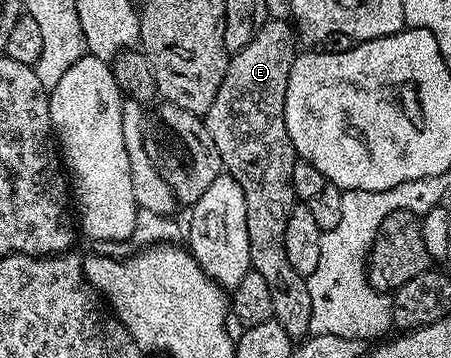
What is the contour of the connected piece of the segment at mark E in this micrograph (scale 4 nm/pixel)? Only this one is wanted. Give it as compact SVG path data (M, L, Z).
M269 18L260 26L256 38L244 50L230 56L224 70L224 82L212 98L212 106L204 113L206 128L220 150L222 167L244 190L248 206L248 250L250 266L264 277L272 294L274 320L288 330L292 338L310 332L312 297L308 294L307 277L296 274L284 251L284 222L294 208L292 166L294 147L284 126L284 94L288 90L288 74L296 55L296 32L285 20Z

